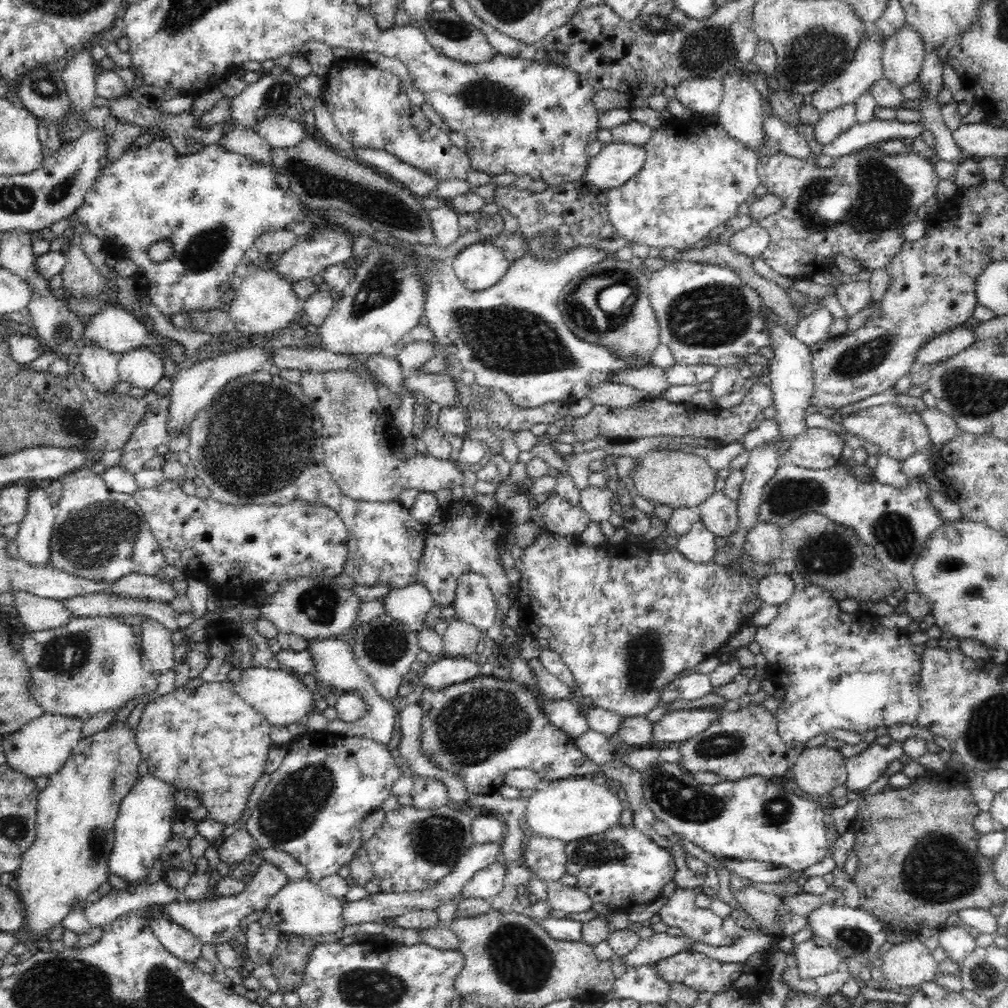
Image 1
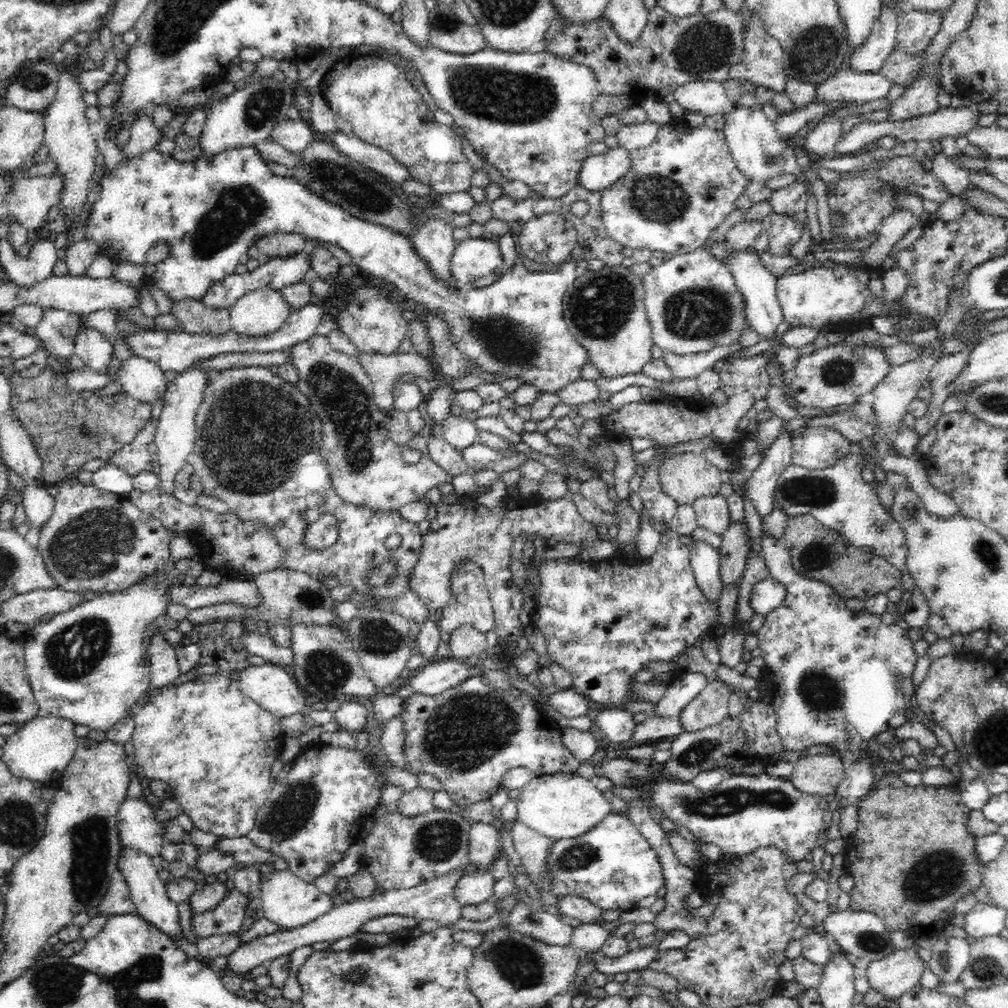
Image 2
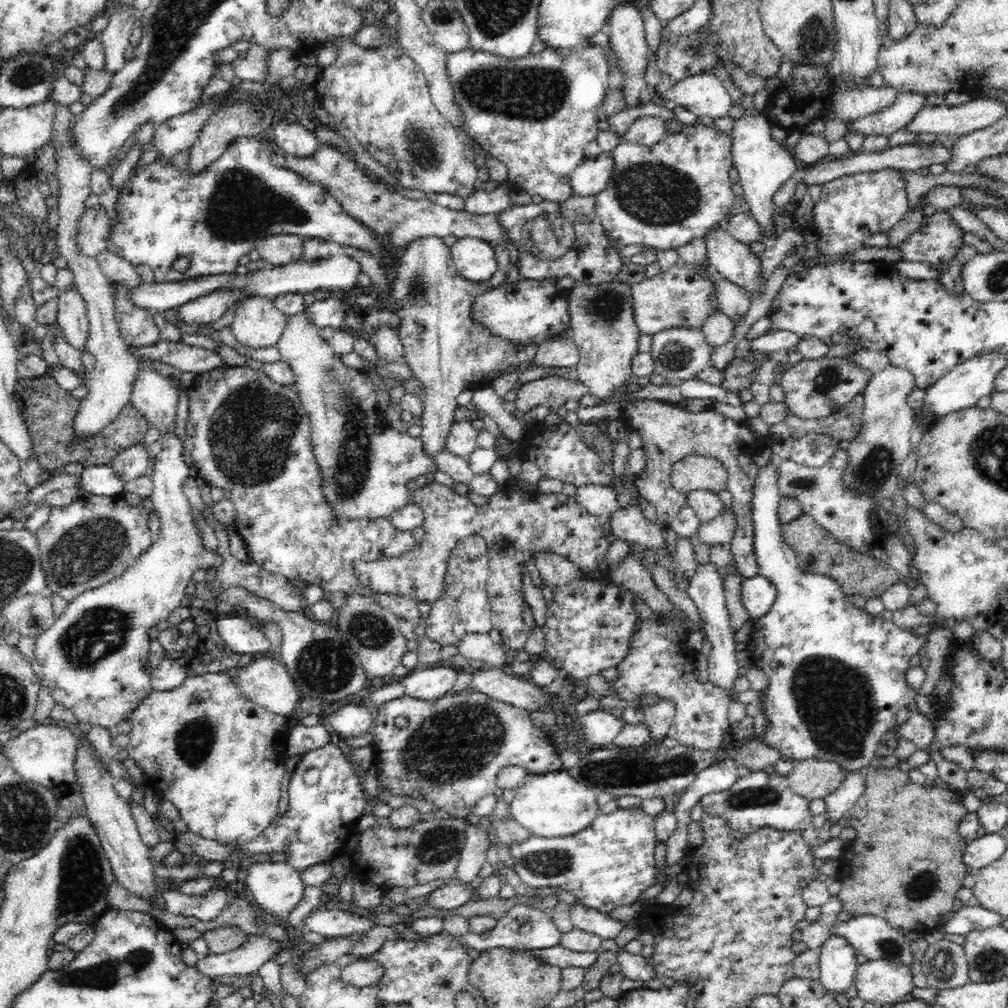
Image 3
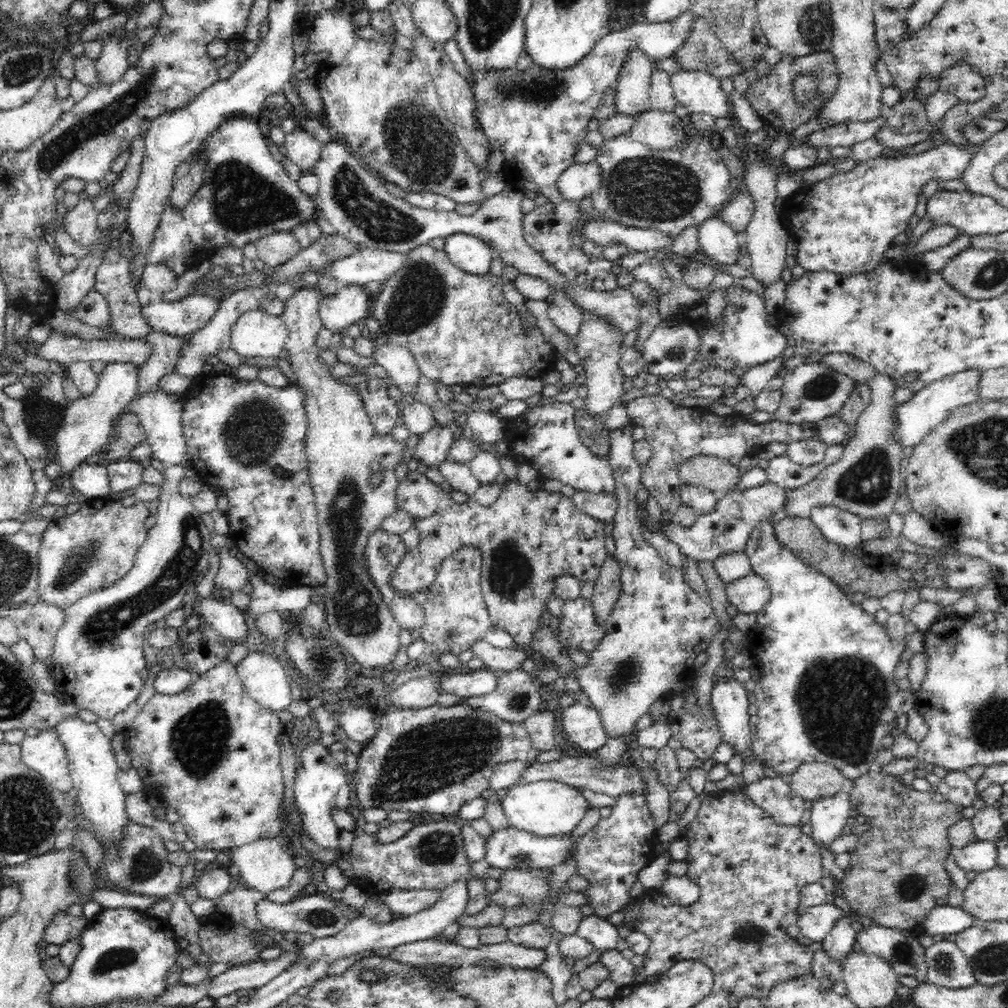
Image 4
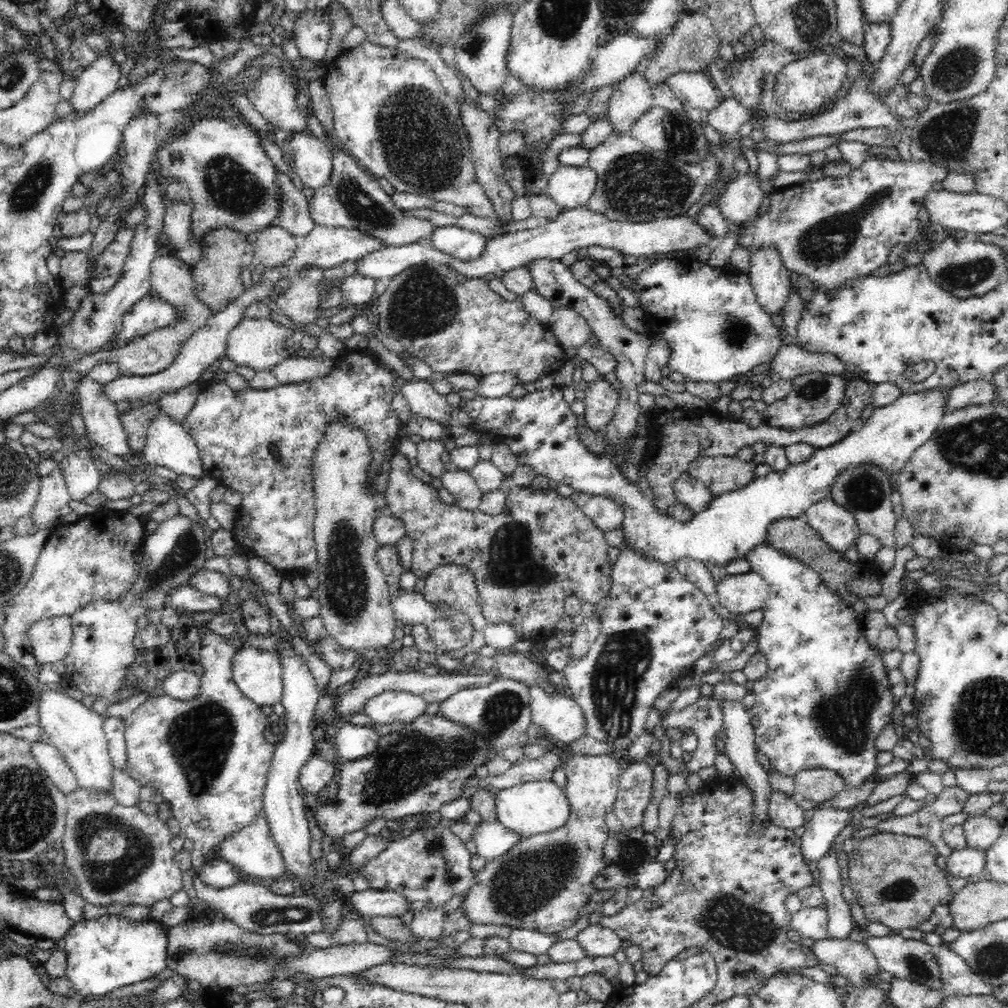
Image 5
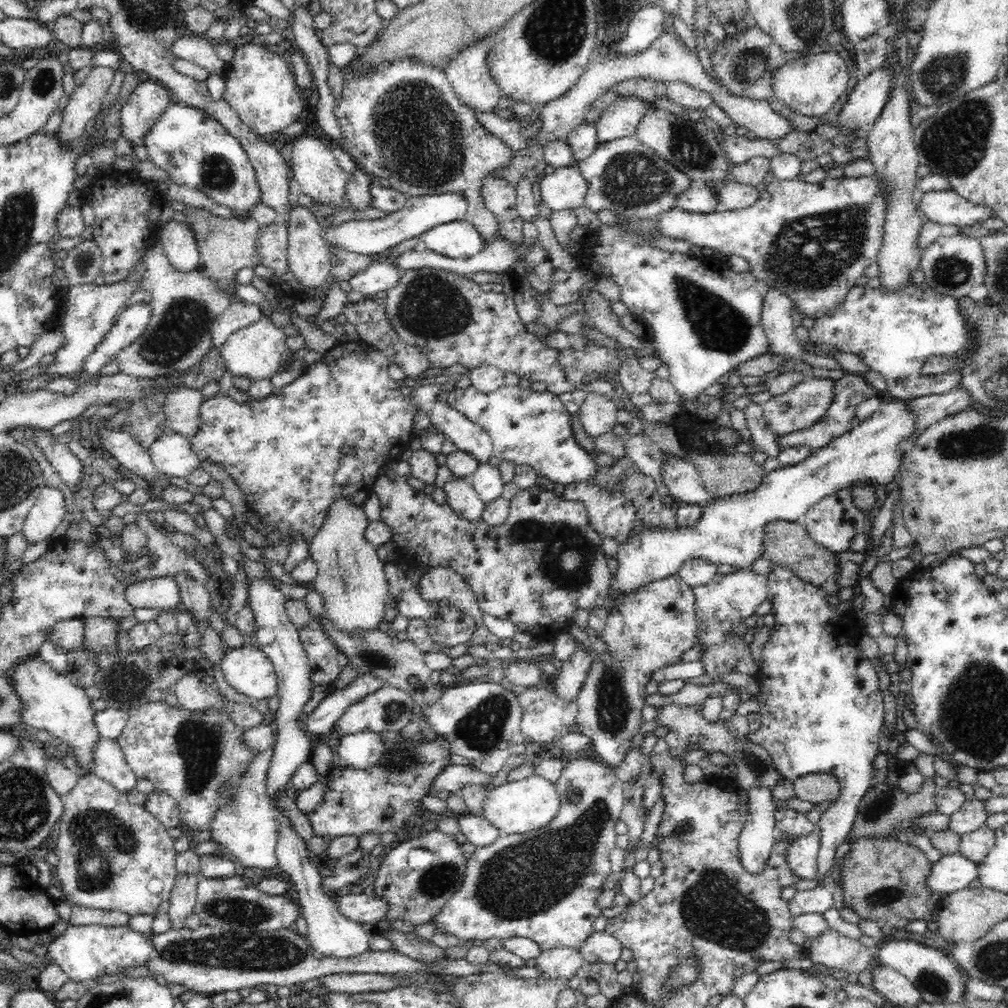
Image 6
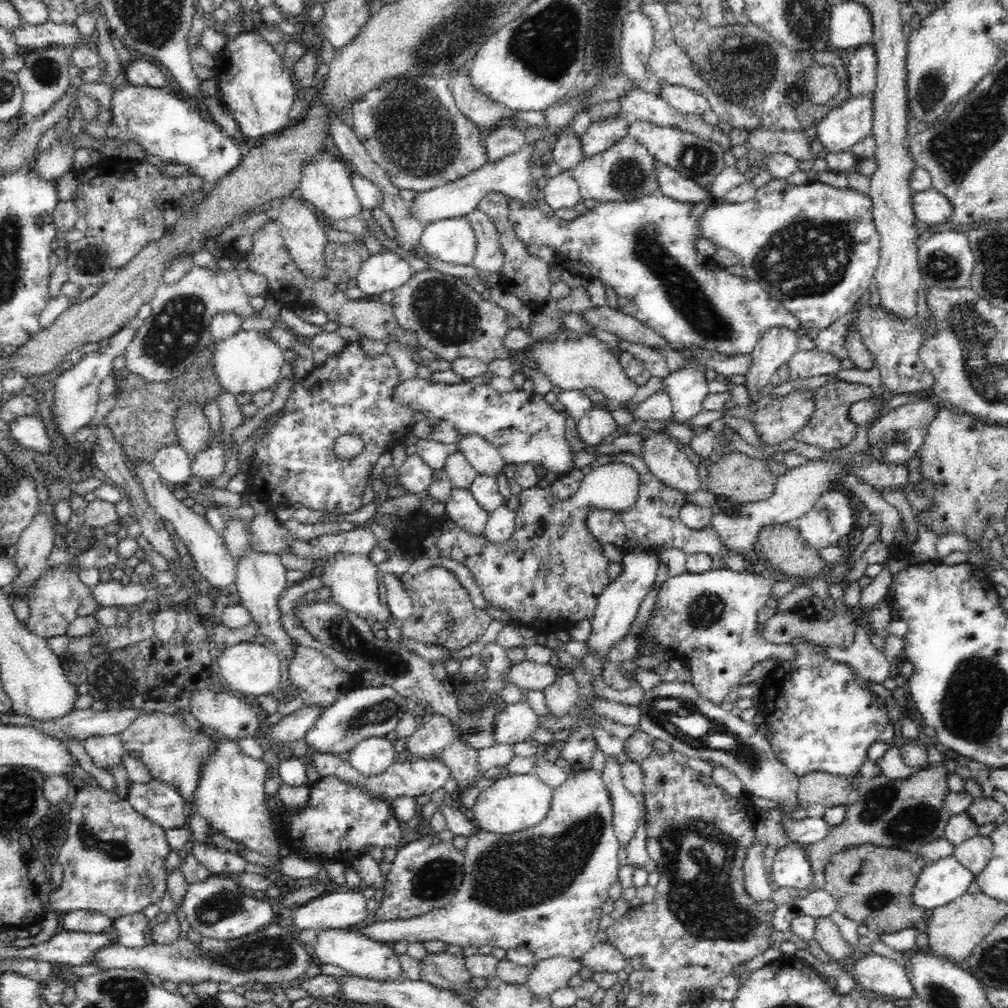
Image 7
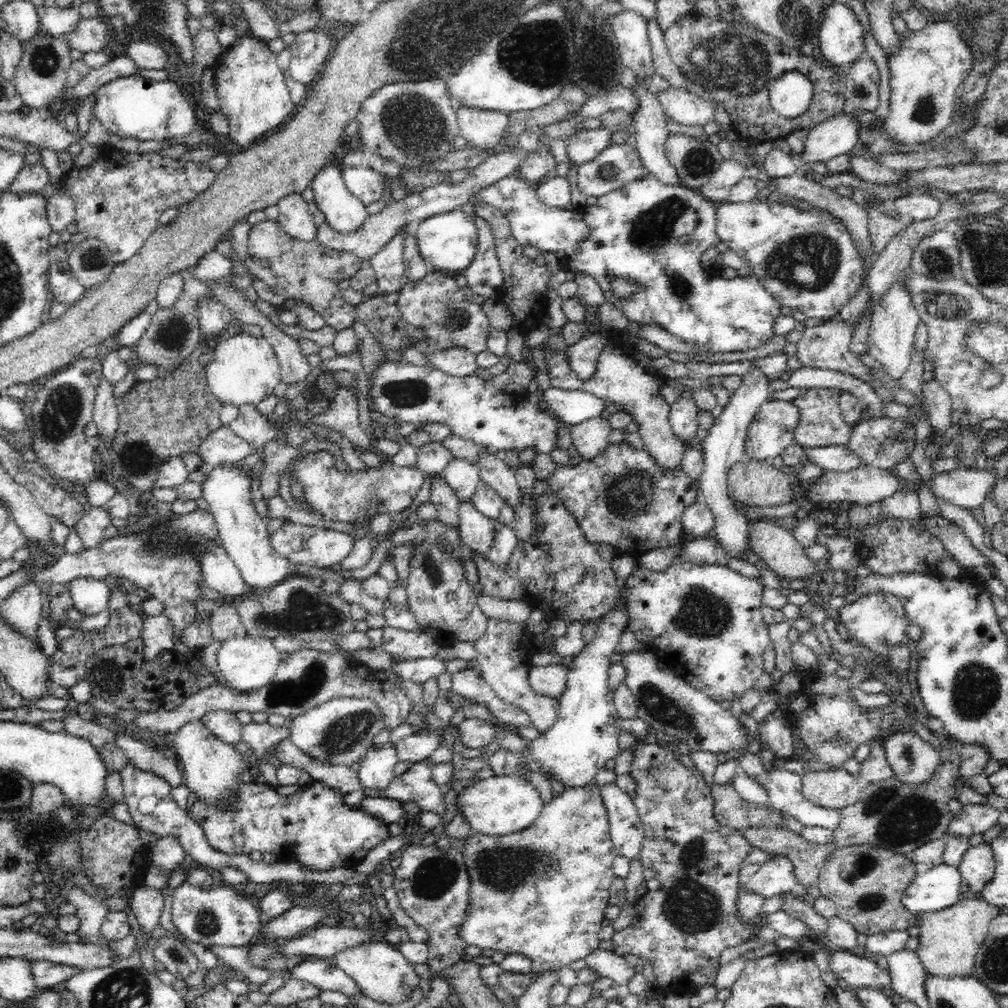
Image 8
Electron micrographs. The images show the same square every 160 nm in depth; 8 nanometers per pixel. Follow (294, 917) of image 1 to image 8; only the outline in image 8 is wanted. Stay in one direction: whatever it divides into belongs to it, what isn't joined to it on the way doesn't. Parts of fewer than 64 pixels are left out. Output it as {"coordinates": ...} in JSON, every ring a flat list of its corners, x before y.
{"coordinates":[[202,719,193,720,178,729,174,738,175,756,180,758,180,762,184,762,183,775,186,786,190,786,190,790,207,808,214,808,217,812,230,810,238,802,236,796,240,792,240,786,244,784,237,779,237,776,244,772,244,767,242,767,244,753,238,751,237,747,234,750,233,745,214,737]]}

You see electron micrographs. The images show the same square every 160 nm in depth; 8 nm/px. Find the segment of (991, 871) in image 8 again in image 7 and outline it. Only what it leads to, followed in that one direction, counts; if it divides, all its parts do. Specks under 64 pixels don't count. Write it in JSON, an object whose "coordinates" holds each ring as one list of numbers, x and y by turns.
{"coordinates":[[976,834,955,847,953,856,976,878,979,872,991,862,993,846,989,836,982,837]]}

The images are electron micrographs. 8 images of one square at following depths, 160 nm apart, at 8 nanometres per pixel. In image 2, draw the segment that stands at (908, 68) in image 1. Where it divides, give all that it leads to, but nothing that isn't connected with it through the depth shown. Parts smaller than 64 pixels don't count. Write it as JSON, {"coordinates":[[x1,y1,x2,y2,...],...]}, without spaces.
{"coordinates":[[907,10,898,14,897,36,894,47,913,55,925,50,940,31,944,16]]}

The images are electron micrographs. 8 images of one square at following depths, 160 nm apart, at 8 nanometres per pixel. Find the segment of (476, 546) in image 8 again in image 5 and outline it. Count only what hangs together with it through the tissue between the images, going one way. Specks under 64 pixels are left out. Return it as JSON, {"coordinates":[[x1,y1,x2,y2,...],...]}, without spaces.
{"coordinates":[[444,471,440,474,440,480,442,486,454,496,455,506,470,511,479,509,483,492,469,471]]}

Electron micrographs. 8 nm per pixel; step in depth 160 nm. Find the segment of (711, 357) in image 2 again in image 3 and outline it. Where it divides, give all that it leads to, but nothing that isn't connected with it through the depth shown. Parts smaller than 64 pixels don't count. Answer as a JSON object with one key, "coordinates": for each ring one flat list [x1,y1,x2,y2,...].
{"coordinates":[[676,327,653,334,649,353,654,361,655,374,659,374,672,383,677,383,694,380,704,370,706,364,711,362,713,350,714,348,706,342,701,329]]}

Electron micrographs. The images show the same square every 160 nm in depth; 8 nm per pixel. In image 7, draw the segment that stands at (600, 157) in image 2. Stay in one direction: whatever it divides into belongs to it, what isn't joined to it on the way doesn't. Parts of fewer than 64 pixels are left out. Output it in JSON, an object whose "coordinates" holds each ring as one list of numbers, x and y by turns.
{"coordinates":[[568,171,548,179,540,195,554,211,572,208,583,200,572,172]]}

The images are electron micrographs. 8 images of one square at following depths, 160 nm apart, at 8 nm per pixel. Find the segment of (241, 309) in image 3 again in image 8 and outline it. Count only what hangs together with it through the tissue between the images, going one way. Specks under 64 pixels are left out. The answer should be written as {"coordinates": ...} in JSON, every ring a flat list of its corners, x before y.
{"coordinates":[[248,333,223,337,213,342,213,357,206,371,210,393,220,403,238,408,244,404,258,405,258,402,273,395,281,382,277,353,273,346,263,336,254,337]]}

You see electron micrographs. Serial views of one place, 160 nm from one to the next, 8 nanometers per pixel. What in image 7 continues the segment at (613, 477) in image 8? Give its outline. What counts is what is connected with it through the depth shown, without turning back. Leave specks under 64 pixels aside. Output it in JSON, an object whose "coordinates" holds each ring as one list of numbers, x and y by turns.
{"coordinates":[[620,452,620,454,608,454,597,456,593,462,584,468,574,466,566,476,558,476,556,480,547,484,552,494,559,500,567,500,577,493,581,481,587,472,597,469,599,466,610,463,624,463,631,466,639,474,639,492,635,504,628,510,622,512,615,511,614,508,594,506,590,509,587,518,587,525,590,534,601,544,614,544,621,548,621,552,645,549,651,545,661,545,662,548,678,548,686,554,702,552,711,555,713,558,723,559,728,568,732,571,748,570,748,562,742,558,741,554,730,552,727,546,718,538,718,533,710,534,706,527,702,530,692,530,686,527,679,518,679,511,687,504,685,494,672,489,658,477,654,476,648,469,646,461,642,456,637,456,632,452]]}

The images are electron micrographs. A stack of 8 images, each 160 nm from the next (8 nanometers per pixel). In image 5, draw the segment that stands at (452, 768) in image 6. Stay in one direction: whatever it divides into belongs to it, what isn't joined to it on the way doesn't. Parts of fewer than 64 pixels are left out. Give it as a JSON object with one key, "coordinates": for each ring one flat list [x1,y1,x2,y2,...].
{"coordinates":[[546,750,540,758,521,760,498,776,477,777,474,775,468,780,466,786,468,785,468,788,480,786,482,789,486,786,493,786,495,791,501,791,525,782,552,781,558,768,564,768,564,759,560,766,560,758,554,754,554,751]]}

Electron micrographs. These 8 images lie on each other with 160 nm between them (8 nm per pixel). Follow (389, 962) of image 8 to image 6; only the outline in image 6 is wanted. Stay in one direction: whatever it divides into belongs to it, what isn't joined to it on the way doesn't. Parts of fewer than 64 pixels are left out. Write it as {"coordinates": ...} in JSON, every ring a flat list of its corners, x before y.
{"coordinates":[[283,815,278,816,278,843,275,854,279,869,284,871,287,881,294,882,296,884,296,889,298,889,299,903,300,906,302,906,302,909,304,909,303,918,308,922,306,939,311,948,314,951,320,952,324,957,332,956,334,958,352,958,352,956,360,956,360,954,370,952,371,950,370,945,368,945,368,940,370,940,371,933,366,926,360,923,350,922,350,920,340,914,338,907,336,907,335,895,324,893,324,891,322,891,322,878,320,877,318,868,316,868,315,862,312,862,309,858,306,842,304,839,296,835,294,827,290,824,290,819]]}

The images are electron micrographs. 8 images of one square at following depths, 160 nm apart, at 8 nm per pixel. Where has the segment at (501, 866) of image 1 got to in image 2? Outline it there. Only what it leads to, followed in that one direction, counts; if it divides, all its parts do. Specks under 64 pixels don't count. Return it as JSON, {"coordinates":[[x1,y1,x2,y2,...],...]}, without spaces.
{"coordinates":[[480,866,480,869,460,878,454,888,454,897,462,907,489,901,496,882,493,872,488,867]]}

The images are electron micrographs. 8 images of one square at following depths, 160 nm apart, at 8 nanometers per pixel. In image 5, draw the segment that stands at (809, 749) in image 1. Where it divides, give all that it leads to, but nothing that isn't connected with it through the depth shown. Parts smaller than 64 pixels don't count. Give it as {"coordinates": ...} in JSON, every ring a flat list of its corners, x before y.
{"coordinates":[[811,767,794,776,794,790,805,805,821,803,834,798,846,788,845,780,833,770]]}

